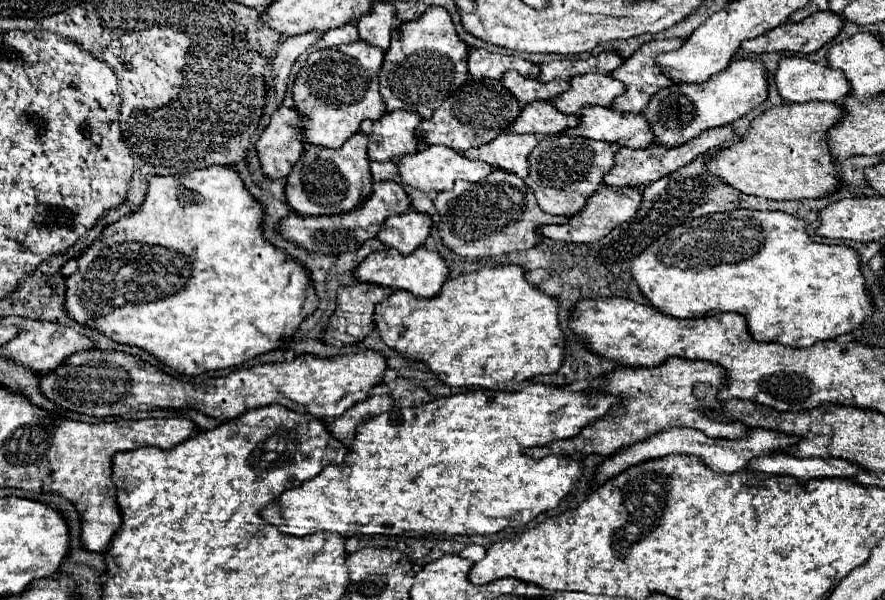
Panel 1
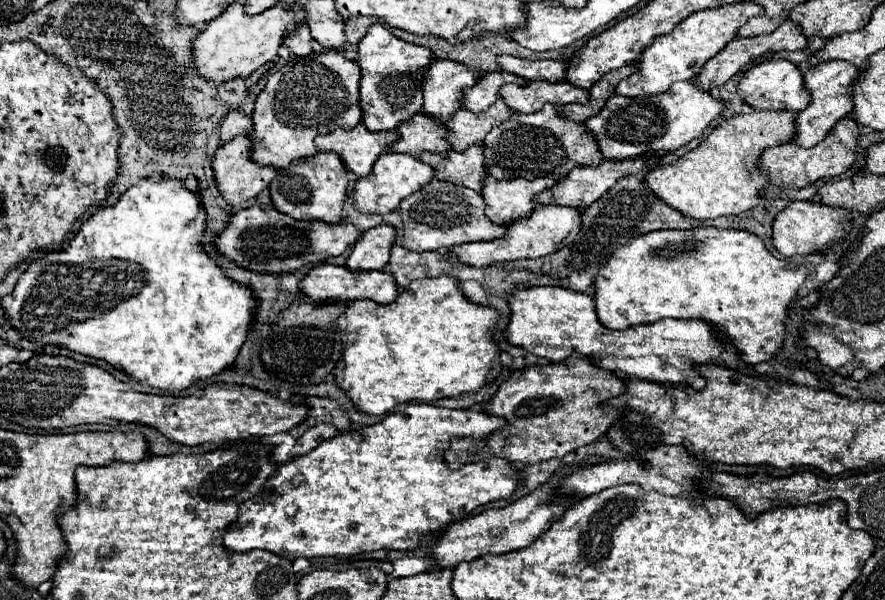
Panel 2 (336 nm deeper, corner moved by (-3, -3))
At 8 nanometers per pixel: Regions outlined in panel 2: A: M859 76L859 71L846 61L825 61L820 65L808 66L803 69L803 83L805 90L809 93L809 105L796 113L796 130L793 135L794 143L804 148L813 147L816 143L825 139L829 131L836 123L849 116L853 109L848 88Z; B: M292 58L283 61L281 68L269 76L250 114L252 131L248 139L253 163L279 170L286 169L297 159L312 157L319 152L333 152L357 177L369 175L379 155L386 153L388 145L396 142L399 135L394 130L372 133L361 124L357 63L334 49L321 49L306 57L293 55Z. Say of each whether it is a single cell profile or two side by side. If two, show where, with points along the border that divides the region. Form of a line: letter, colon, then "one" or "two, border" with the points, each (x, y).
A: one
B: two, border (360, 124), (348, 129), (338, 127), (326, 134), (319, 134), (313, 140), (319, 151)

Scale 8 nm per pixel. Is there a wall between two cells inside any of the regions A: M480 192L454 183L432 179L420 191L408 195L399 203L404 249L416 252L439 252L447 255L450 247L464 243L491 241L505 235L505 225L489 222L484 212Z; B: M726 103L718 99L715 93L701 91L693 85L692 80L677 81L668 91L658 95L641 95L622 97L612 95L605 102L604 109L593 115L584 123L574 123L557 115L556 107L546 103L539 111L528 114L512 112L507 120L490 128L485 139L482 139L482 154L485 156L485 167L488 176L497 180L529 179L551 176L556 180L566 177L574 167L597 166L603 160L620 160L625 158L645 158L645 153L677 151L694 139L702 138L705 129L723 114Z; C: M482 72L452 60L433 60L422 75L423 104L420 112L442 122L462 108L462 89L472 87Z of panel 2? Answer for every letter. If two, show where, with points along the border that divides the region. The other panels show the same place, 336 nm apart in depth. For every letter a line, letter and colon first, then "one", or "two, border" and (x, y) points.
A: one
B: two, border (582, 123), (583, 127), (596, 142), (600, 155), (604, 159)
C: one

